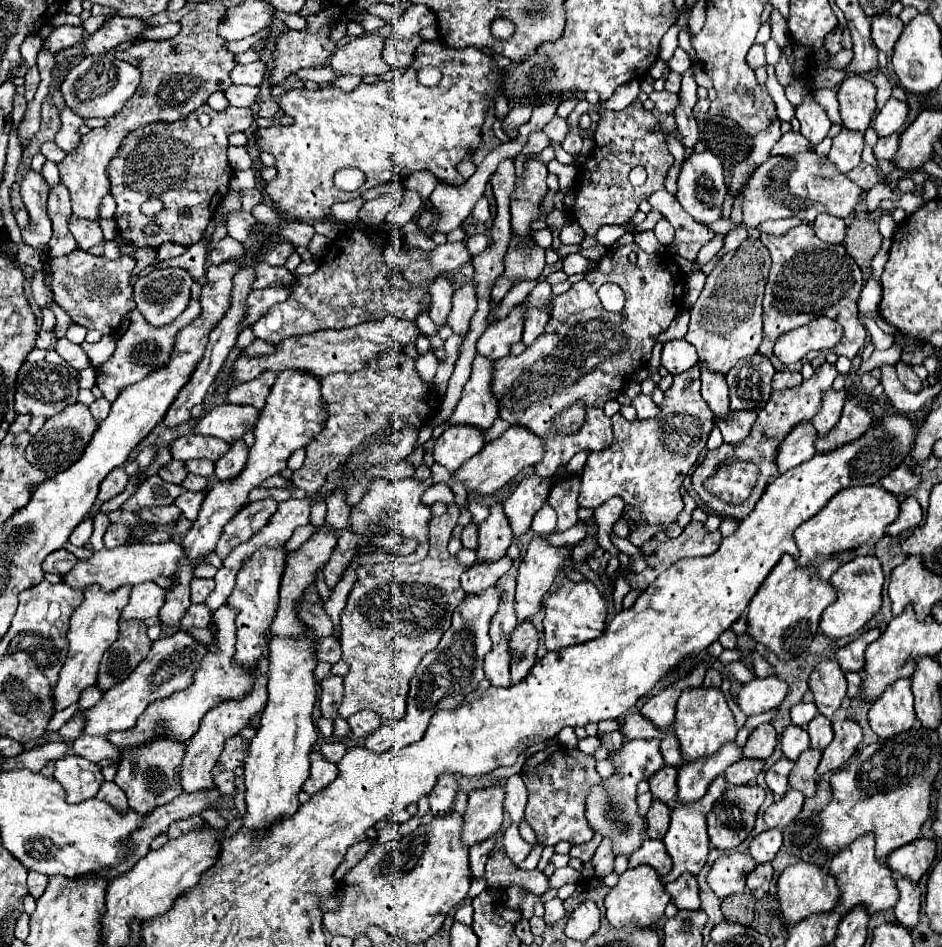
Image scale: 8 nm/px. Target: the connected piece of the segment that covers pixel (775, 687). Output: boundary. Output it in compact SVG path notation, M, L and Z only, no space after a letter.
M768 676L744 684L736 696L736 702L746 716L756 716L772 708L778 708L786 698L786 694L788 684L782 682L782 678L778 676Z

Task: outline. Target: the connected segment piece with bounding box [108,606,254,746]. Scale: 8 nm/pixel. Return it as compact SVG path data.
M220 606L214 612L214 616L212 616L212 624L216 624L218 652L208 650L206 658L202 660L202 666L194 674L194 682L186 690L180 690L180 692L172 694L170 698L152 702L144 710L144 714L140 716L140 720L138 720L138 724L134 728L124 730L124 732L108 734L108 742L114 744L114 746L140 746L140 744L152 740L154 736L168 736L168 738L176 738L176 740L190 740L196 734L196 730L198 730L198 724L200 724L202 716L214 704L218 704L220 700L244 698L250 692L250 686L254 682L254 676L246 674L246 670L242 670L242 668L238 668L238 666L232 664L234 644L236 644L234 618L236 618L236 612L234 610L230 610L228 606Z

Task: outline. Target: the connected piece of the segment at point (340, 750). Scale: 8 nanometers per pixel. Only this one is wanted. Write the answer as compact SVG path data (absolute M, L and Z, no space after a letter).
M328 742L320 748L320 752L324 754L324 758L328 758L330 762L340 762L342 756L346 754L346 746L342 742Z

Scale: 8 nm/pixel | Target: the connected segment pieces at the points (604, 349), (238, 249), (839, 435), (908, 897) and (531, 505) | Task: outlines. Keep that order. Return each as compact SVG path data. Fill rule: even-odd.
M628 244L628 246L622 246L622 248L618 248L618 250L610 250L610 252L606 252L606 256L602 256L602 258L598 260L598 264L604 264L604 266L598 266L594 272L586 274L586 278L584 278L582 282L572 284L572 288L570 288L568 292L564 292L562 296L556 296L556 298L554 298L554 308L552 308L550 320L548 320L548 324L546 324L546 330L544 330L544 334L542 334L532 346L528 346L520 356L504 356L502 360L496 360L496 362L494 362L494 382L492 382L492 392L498 396L498 402L500 402L500 416L502 416L506 422L510 422L510 424L526 426L528 430L532 430L534 434L538 434L540 438L544 438L546 454L544 454L542 462L534 466L534 470L536 470L538 476L554 476L556 470L558 470L558 466L560 466L560 464L566 464L566 462L568 462L576 452L580 452L580 450L590 448L590 450L596 452L596 450L602 450L602 448L610 446L610 442L612 442L612 422L610 422L608 416L604 416L604 404L606 404L608 400L616 400L616 398L624 392L624 384L636 374L636 370L640 370L640 368L644 368L644 366L648 364L658 334L664 332L664 330L670 326L670 322L672 322L672 320L680 314L680 310L682 310L684 288L686 288L686 274L678 268L674 256L670 256L670 254L666 254L666 252L662 252L662 254L646 254L646 252L642 252L636 244ZM606 282L614 282L614 284L618 284L618 286L624 290L624 294L626 294L626 304L624 304L622 312L618 312L618 314L610 314L610 312L606 312L604 306L600 304L598 294L596 294L598 288L600 288L602 284L606 284ZM574 402L582 402L582 404L586 406L586 422L582 424L582 430L578 430L578 434L562 434L562 432L552 430L552 420L556 418L556 410L566 410L566 408L570 408Z
M226 236L222 238L210 252L210 262L212 264L222 264L222 262L234 262L238 258L242 258L244 254L244 246L240 242L236 242L234 238Z
M850 398L844 402L844 414L838 422L838 428L834 428L832 434L818 438L816 440L816 450L818 452L828 452L834 450L842 444L848 444L856 438L860 438L868 426L872 422L872 416L860 406L860 402L856 398Z
M898 878L896 884L900 890L900 900L894 906L894 914L902 926L914 928L918 924L922 892L920 892L916 882L910 882L910 878Z
M532 472L516 486L512 496L504 502L504 510L510 520L514 538L522 536L530 528L534 514L544 506L548 498L550 486L552 486L552 478L534 478Z

